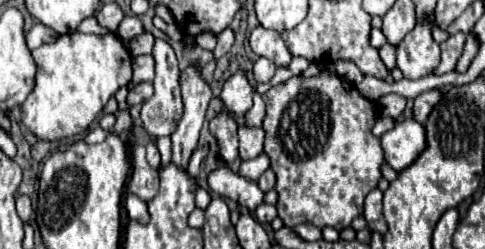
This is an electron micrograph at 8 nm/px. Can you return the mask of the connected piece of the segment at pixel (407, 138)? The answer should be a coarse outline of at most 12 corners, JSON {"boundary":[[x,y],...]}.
{"boundary":[[414,118],[382,136],[386,162],[406,170],[426,148]]}

